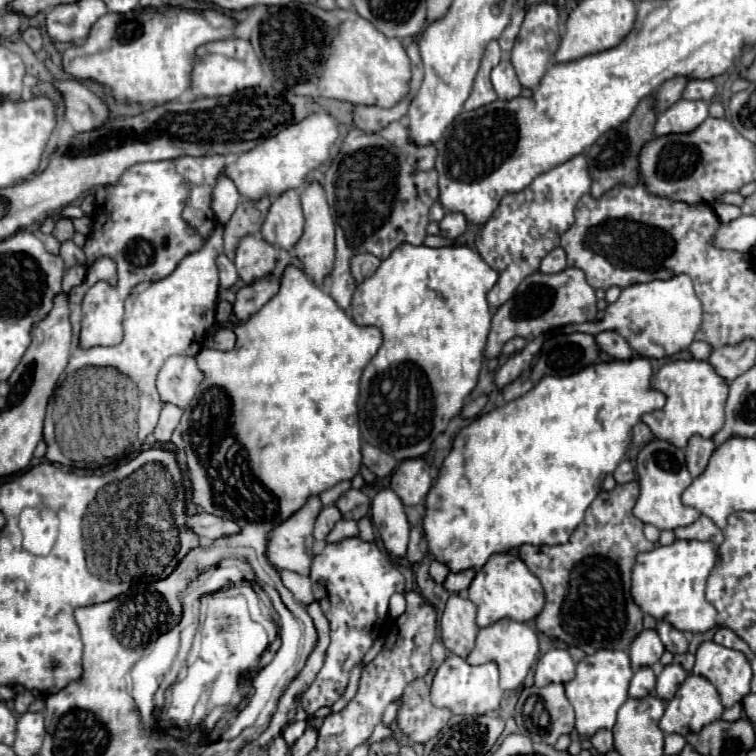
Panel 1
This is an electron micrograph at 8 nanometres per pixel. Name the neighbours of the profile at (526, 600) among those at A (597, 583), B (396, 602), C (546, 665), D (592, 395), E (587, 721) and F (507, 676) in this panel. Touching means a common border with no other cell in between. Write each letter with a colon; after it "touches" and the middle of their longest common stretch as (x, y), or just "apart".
A: touches (538, 580)
B: apart
C: apart
D: touches (491, 556)
E: apart
F: touches (504, 618)

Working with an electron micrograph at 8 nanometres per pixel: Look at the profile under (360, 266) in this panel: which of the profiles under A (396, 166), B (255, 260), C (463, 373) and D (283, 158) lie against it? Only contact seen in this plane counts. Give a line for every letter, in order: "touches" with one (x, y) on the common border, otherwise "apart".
A: touches (349, 265)
B: apart
C: touches (370, 275)
D: apart

